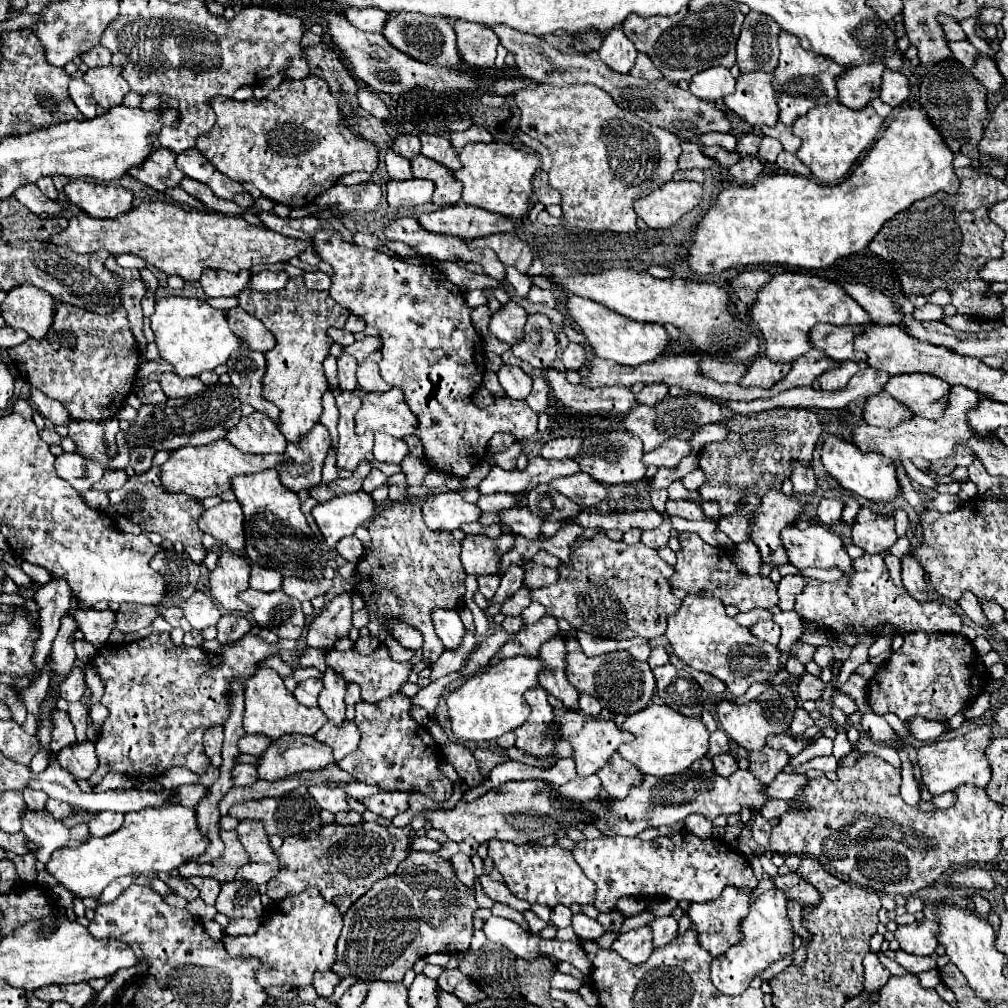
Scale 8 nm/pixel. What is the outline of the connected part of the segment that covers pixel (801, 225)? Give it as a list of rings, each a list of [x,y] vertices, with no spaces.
[[[919,106],[905,108],[899,116],[889,124],[883,136],[871,146],[865,158],[855,166],[855,170],[839,184],[819,184],[817,180],[777,174],[777,176],[759,176],[757,184],[751,186],[729,186],[719,192],[713,206],[705,212],[701,222],[697,224],[695,236],[689,246],[687,266],[699,274],[719,274],[723,270],[735,266],[777,266],[787,264],[805,270],[819,270],[831,266],[837,258],[849,256],[869,246],[871,238],[875,238],[877,230],[887,222],[887,218],[895,216],[899,210],[911,206],[911,202],[927,198],[939,190],[955,192],[959,188],[959,178],[953,172],[953,154],[943,146],[943,138],[939,132],[927,122],[927,114],[919,110]]]

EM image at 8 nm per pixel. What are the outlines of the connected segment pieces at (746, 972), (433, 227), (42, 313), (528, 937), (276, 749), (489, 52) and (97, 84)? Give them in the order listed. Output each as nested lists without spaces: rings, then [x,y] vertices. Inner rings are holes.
[[[745,918],[741,924],[743,938],[733,948],[729,948],[723,956],[715,958],[711,962],[711,980],[713,984],[729,996],[737,996],[743,990],[749,988],[749,982],[767,966],[771,966],[775,960],[785,958],[791,954],[791,938],[793,930],[789,924],[789,918],[769,918],[769,924],[763,924],[757,918]]]
[[[465,204],[449,206],[431,214],[421,214],[417,218],[419,226],[431,234],[457,236],[461,240],[473,240],[489,234],[513,232],[513,222],[507,216],[487,212],[483,208],[473,208]]]
[[[31,284],[13,288],[11,292],[7,292],[7,298],[1,302],[1,312],[3,312],[5,324],[11,328],[25,330],[31,338],[43,338],[43,334],[47,334],[47,330],[51,328],[51,310],[53,308],[55,308],[55,298],[51,298],[49,294],[43,294],[41,290],[35,290],[35,286],[31,286]]]
[[[491,916],[489,920],[485,920],[483,930],[489,940],[507,946],[513,954],[517,954],[519,958],[523,958],[527,962],[533,962],[541,956],[539,936],[527,932],[521,924],[517,924],[513,920]]]
[[[287,734],[257,756],[257,778],[275,782],[303,770],[319,770],[333,764],[331,748],[313,736]]]
[[[455,20],[453,28],[461,58],[475,68],[491,68],[499,46],[495,34],[491,34],[491,30],[483,24],[471,24],[465,20]]]
[[[119,66],[91,68],[83,74],[83,80],[93,88],[95,102],[105,110],[119,106],[129,92],[129,84],[123,80]]]

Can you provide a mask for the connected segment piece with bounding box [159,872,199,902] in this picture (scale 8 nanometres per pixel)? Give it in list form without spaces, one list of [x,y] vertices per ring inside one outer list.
[[[159,874],[159,878],[177,894],[177,896],[181,896],[181,898],[185,898],[187,902],[191,902],[191,900],[195,900],[197,896],[199,896],[199,890],[195,890],[195,886],[191,884],[191,882],[187,882],[187,880],[183,880],[183,878],[177,878],[177,876],[171,876],[171,874]]]

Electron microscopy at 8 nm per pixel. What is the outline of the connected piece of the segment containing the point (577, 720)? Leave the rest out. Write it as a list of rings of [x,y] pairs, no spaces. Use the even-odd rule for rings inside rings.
[[[565,712],[561,718],[557,718],[549,726],[547,734],[567,740],[571,744],[573,760],[577,766],[577,776],[595,774],[603,766],[603,762],[607,762],[607,758],[619,748],[619,744],[631,740],[631,736],[627,732],[619,730],[619,726],[615,722],[603,720],[603,718],[591,718],[591,716],[585,716],[583,712]]]

